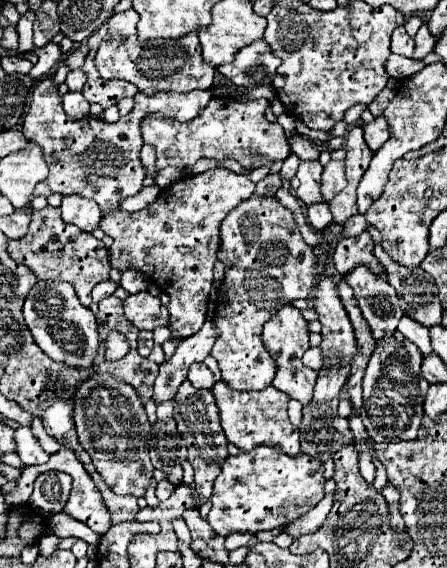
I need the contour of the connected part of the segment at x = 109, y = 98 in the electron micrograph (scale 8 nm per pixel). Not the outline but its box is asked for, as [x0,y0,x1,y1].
[81,27,139,109]

